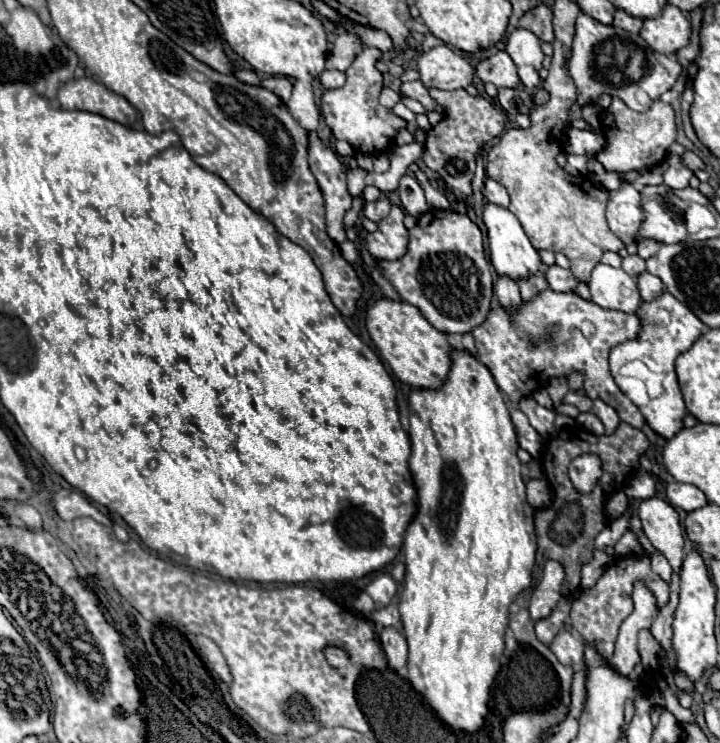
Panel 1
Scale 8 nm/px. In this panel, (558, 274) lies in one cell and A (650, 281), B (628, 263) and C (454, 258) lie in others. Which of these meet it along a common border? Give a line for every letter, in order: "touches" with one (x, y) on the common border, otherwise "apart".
A: apart
B: apart
C: apart

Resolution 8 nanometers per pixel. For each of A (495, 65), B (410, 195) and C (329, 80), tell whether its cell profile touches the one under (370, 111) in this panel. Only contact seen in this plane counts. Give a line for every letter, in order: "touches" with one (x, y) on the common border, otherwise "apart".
A: apart
B: apart
C: touches (340, 87)

